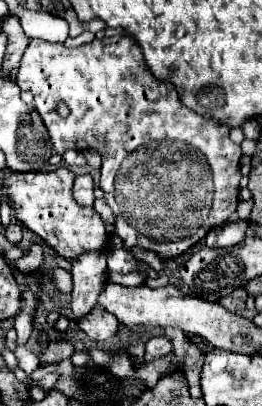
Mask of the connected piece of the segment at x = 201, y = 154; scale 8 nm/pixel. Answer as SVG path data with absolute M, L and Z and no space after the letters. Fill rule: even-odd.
M38 38L30 40L16 78L22 90L34 94L34 108L42 116L58 154L70 148L80 152L94 148L102 156L100 188L104 190L104 200L116 214L116 234L126 246L140 246L164 258L178 256L200 242L210 228L224 224L236 212L242 178L240 144L230 140L228 126L214 122L214 118L202 118L188 106L182 106L174 84L150 74L134 38L94 38L76 48ZM58 100L68 104L68 116L58 114Z

